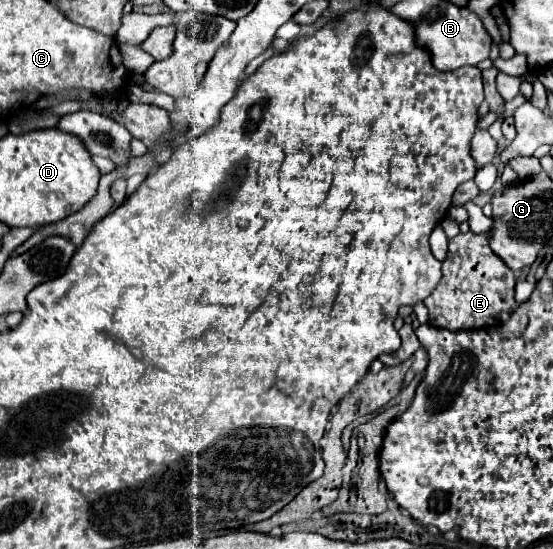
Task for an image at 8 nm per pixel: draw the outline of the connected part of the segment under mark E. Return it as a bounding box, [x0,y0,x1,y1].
[425,234,517,330]

